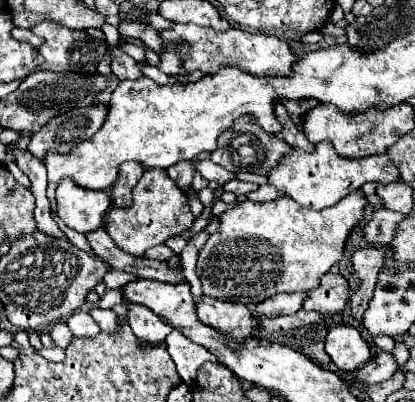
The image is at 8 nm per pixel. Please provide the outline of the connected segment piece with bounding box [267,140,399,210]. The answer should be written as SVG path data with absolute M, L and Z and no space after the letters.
M329 140L315 144L313 152L301 152L293 148L279 164L267 174L267 182L273 184L277 190L285 192L289 198L299 202L305 208L311 210L323 210L339 200L343 200L349 192L359 190L365 182L379 182L389 184L399 180L399 170L393 166L393 162L387 158L387 154L367 156L367 158L343 158L335 152L333 144Z

